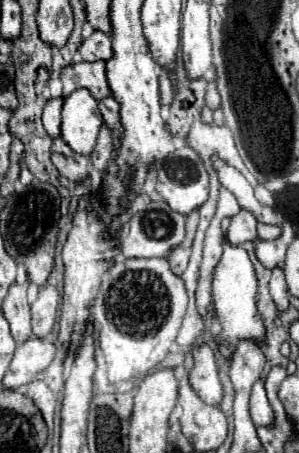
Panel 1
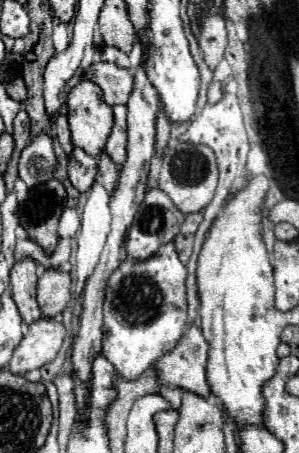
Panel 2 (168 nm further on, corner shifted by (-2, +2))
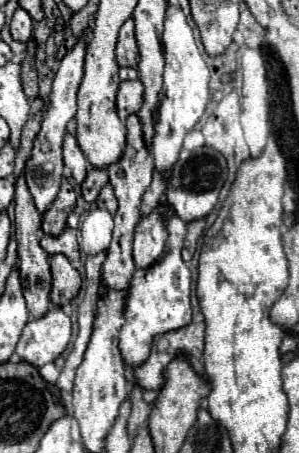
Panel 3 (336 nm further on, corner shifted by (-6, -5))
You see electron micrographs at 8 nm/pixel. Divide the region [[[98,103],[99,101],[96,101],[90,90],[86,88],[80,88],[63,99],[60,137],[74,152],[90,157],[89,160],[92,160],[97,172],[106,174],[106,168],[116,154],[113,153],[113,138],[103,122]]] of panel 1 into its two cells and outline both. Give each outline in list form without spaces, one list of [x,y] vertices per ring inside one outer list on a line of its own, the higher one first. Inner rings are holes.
[[[80,88],[63,99],[60,137],[74,152],[91,156],[105,122],[90,90]]]
[[[103,125],[103,128],[98,133],[96,147],[92,151],[91,156],[89,156],[89,160],[92,160],[97,172],[106,174],[106,168],[108,168],[115,156],[116,154],[113,153],[113,138],[107,126]]]

